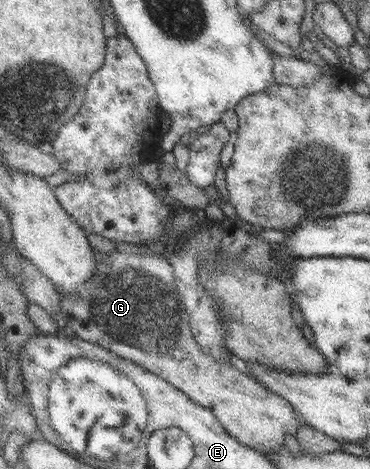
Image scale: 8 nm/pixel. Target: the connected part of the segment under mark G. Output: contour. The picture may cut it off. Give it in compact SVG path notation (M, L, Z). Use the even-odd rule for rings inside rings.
M98 250L93 252L98 265L92 277L85 281L82 294L75 296L59 292L60 313L50 314L59 329L65 329L81 340L109 349L121 358L132 360L165 379L176 389L182 390L192 401L209 409L234 439L248 447L270 452L282 444L285 445L285 437L288 434L295 437L298 428L304 426L304 423L297 418L294 408L283 397L266 389L253 376L240 372L231 364L219 362L202 351L191 332L189 314L177 290L173 267L166 258L158 251L141 256L121 253L118 250L112 259Z

